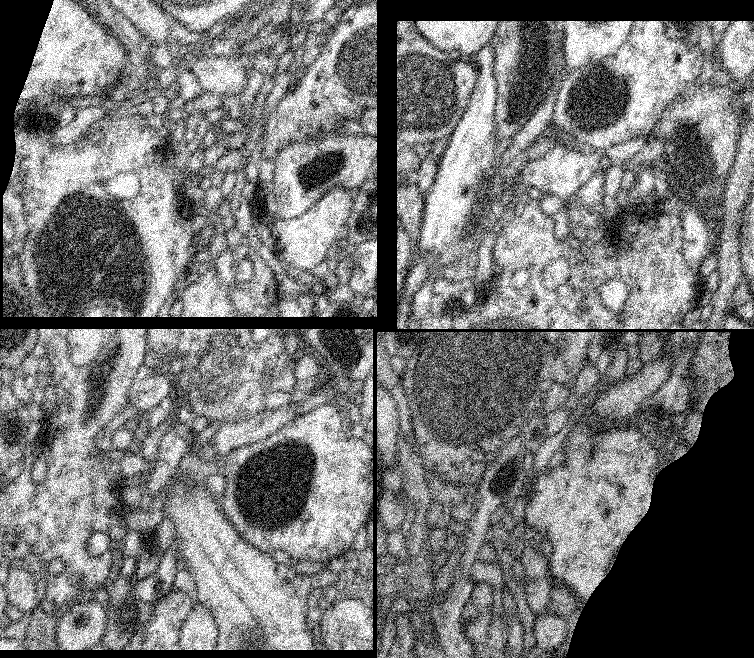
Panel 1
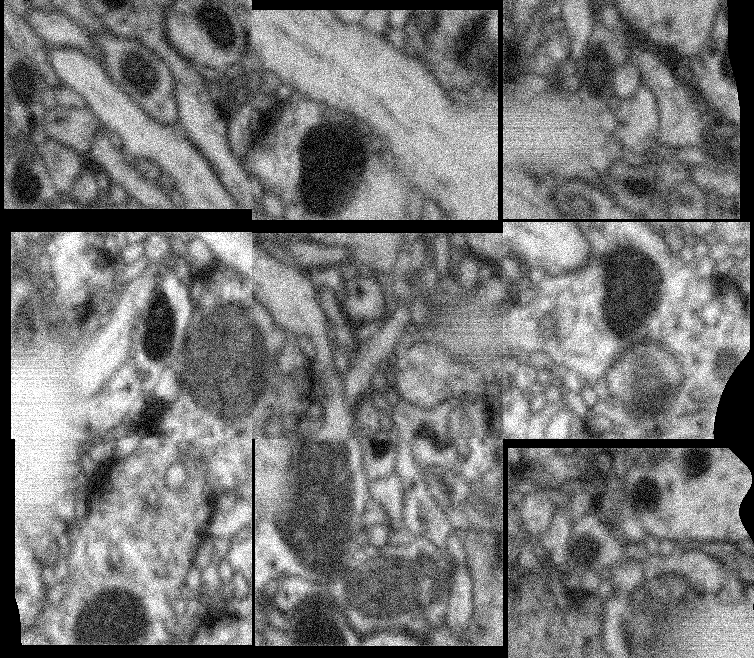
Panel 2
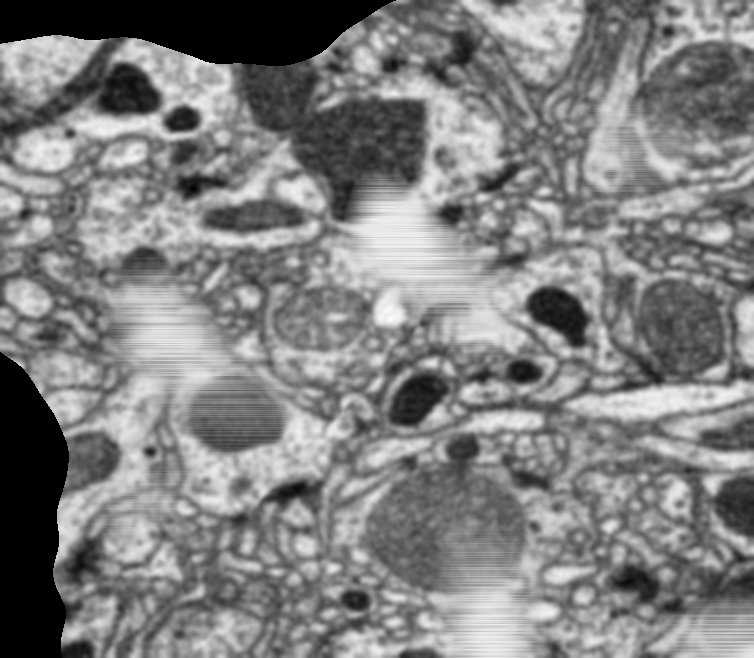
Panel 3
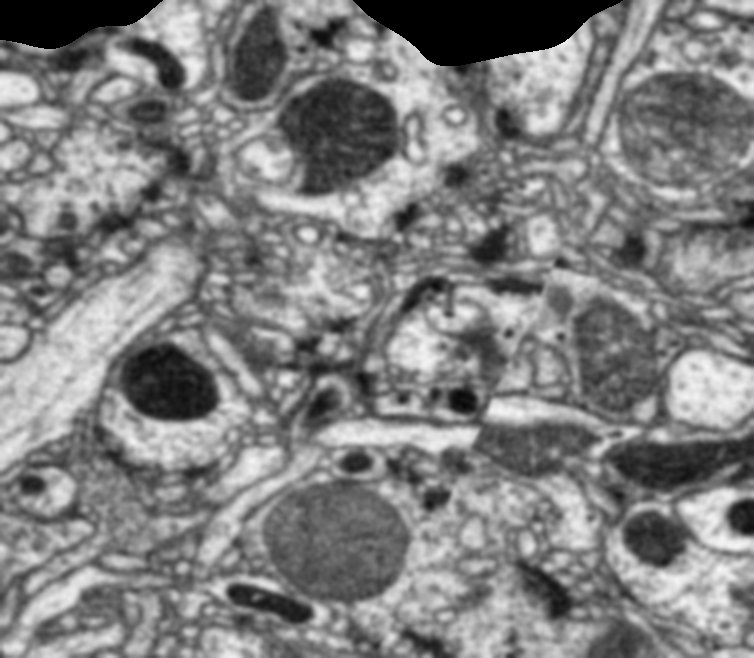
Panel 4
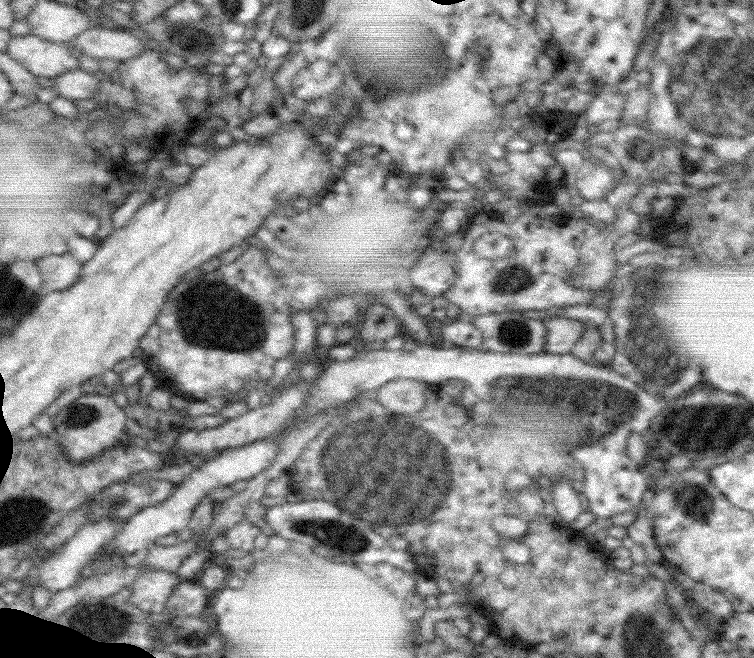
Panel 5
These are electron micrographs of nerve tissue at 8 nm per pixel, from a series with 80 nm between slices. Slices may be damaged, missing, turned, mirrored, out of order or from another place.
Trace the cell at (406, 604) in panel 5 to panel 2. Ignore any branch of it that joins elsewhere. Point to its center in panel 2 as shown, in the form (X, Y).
(121, 402)

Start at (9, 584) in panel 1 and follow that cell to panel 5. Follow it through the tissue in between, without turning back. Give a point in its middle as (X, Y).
(74, 84)

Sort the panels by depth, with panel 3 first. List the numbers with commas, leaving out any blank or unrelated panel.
3, 1, 4, 5, 2

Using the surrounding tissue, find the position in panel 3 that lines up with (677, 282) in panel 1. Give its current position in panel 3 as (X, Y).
(617, 651)

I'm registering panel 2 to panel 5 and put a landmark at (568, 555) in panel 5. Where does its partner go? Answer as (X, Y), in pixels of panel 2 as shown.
(184, 530)

